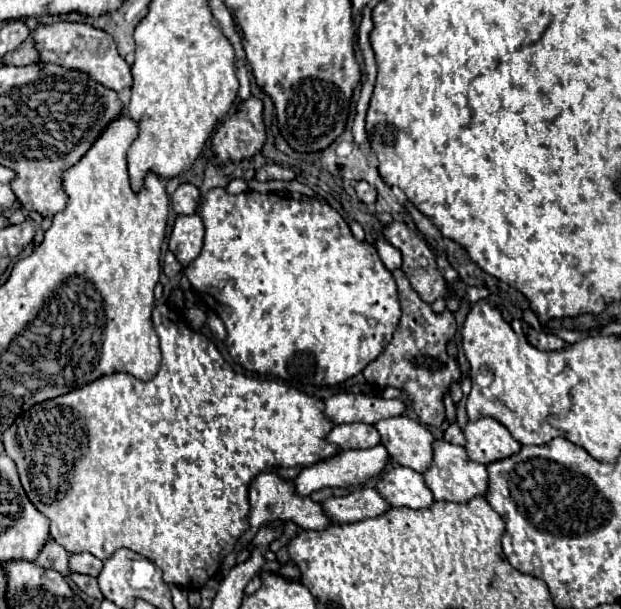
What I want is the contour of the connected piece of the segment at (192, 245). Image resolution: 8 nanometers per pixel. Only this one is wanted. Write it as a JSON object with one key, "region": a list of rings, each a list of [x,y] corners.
{"region":[[[185,215],[177,217],[171,237],[169,237],[169,251],[179,259],[181,265],[191,263],[195,255],[199,255],[203,247],[203,221],[199,215]]]}

